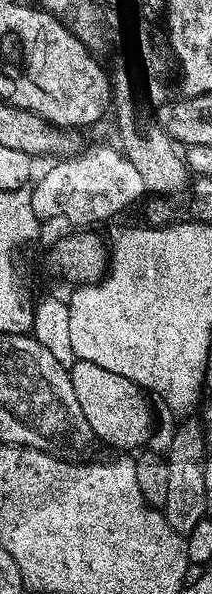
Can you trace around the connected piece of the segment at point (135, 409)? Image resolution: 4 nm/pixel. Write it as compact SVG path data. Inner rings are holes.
M75 359L69 370L80 410L96 440L101 439L105 444L121 449L117 451L135 451L146 446L143 444L151 435L153 415L147 401L148 396L141 386L90 360Z

